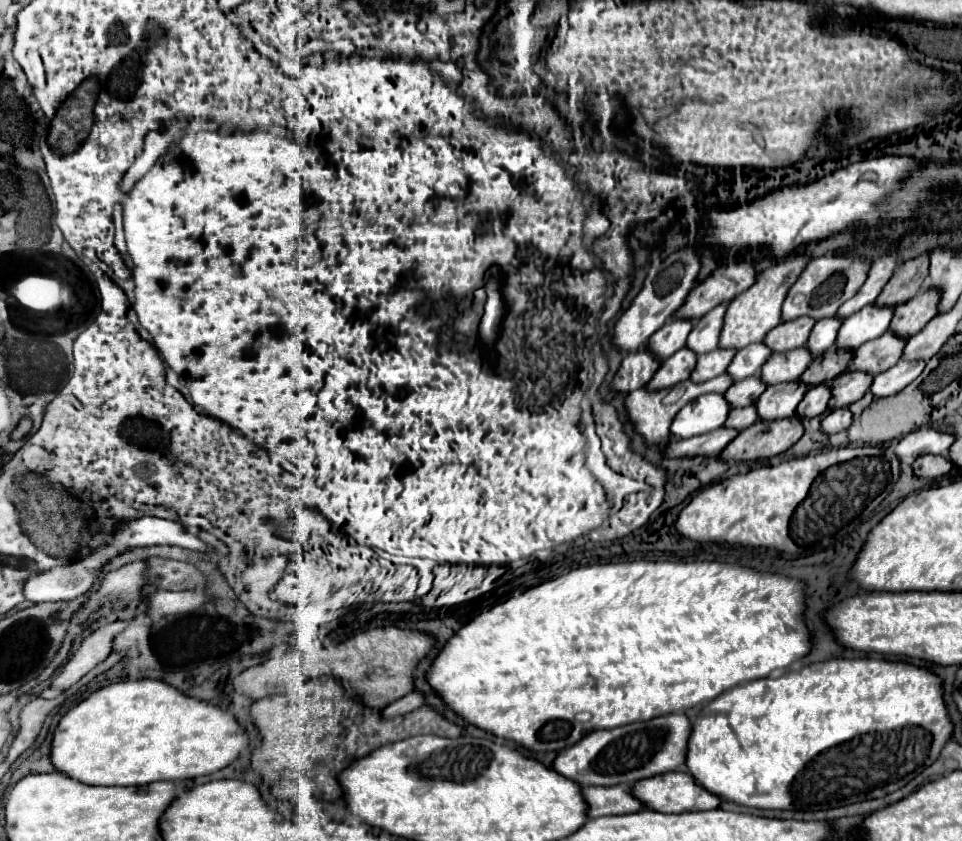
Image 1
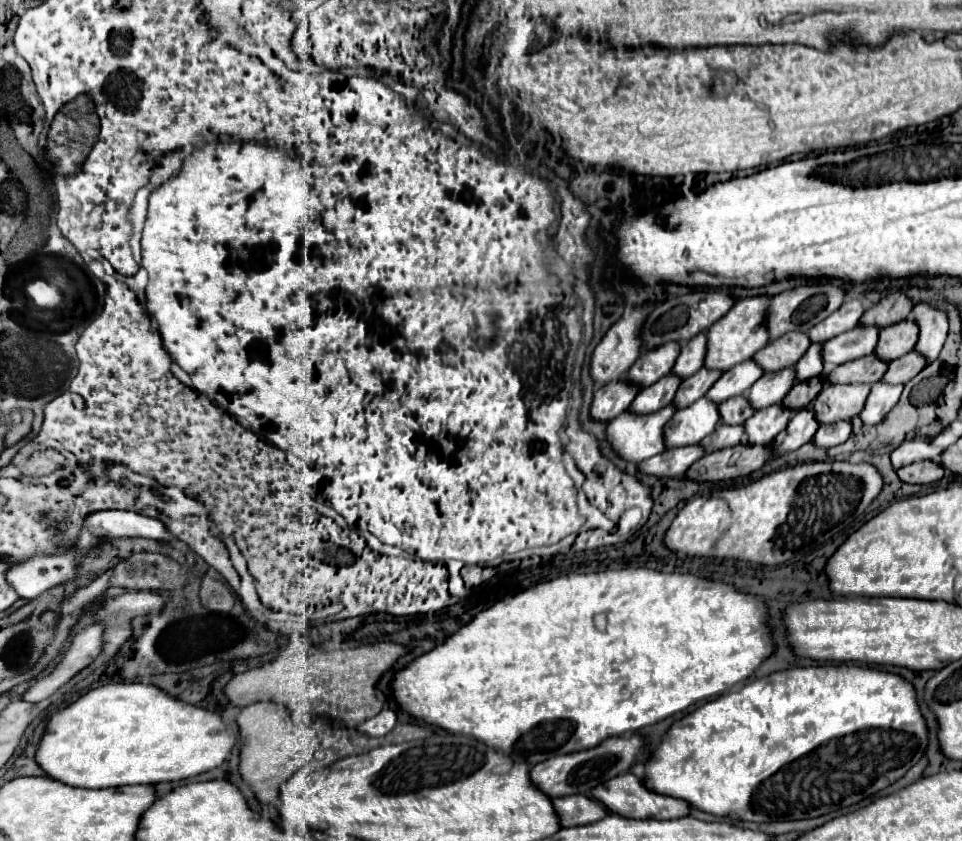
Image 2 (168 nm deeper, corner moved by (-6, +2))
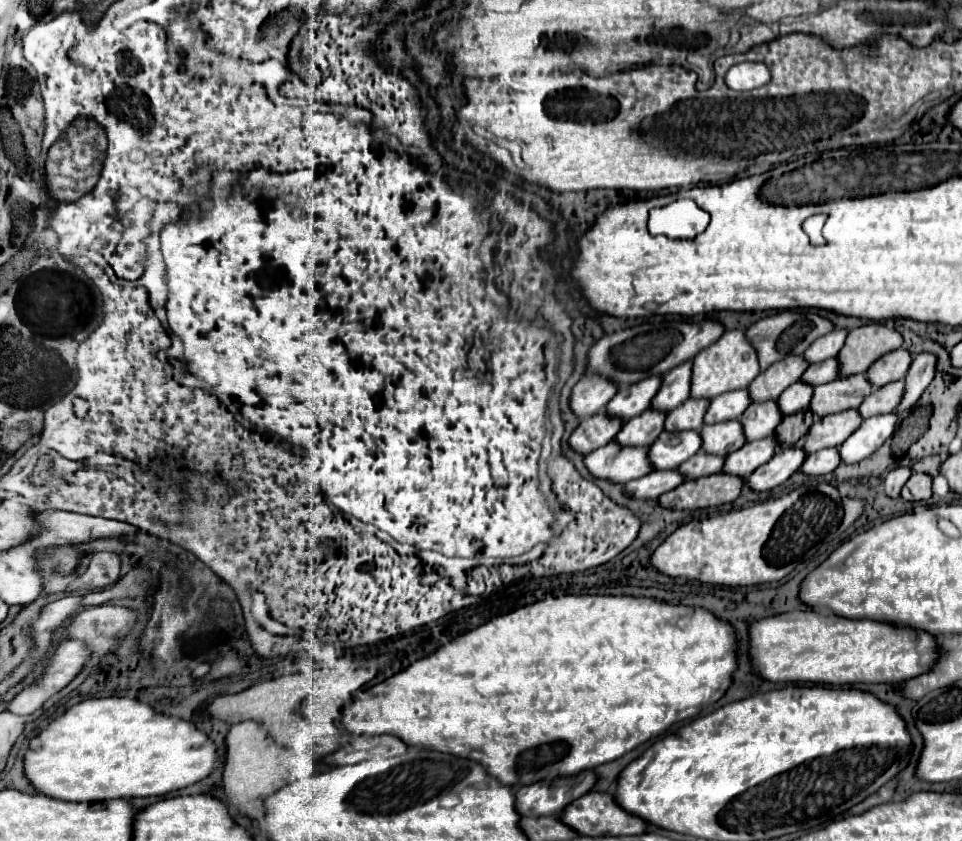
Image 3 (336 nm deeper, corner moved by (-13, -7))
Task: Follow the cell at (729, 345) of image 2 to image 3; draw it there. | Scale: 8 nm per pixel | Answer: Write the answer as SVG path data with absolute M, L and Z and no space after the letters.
M744 329L726 331L714 345L702 349L698 357L694 357L694 375L692 375L692 397L708 397L714 399L718 393L734 391L748 387L750 381L760 373L758 355L752 343L746 337Z

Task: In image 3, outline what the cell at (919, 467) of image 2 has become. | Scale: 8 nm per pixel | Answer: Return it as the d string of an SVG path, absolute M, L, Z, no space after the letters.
M914 473L902 489L904 501L926 501L932 495L932 477L926 473Z

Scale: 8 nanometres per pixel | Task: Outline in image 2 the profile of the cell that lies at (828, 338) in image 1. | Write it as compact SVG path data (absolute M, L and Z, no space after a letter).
M811 344L803 358L795 364L795 382L811 380L813 376L821 376L823 362L821 362L821 344Z

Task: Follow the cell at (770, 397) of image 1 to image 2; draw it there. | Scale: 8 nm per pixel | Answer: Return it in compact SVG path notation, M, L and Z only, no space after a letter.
M781 404L757 410L745 424L745 436L747 444L751 446L767 446L783 428L787 428L787 422L791 420L793 412L783 408Z

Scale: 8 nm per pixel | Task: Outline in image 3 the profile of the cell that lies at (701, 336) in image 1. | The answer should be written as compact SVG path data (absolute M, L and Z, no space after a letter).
M686 361L678 365L678 369L672 369L670 373L664 375L662 387L656 393L652 407L666 413L676 409L682 401L690 397L690 381L692 381L692 361Z

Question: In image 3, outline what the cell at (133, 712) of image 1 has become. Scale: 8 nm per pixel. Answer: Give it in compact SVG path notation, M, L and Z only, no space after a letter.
M100 697L100 699L86 699L74 707L70 707L64 715L60 715L58 719L54 719L38 737L34 737L30 741L30 749L26 751L24 757L24 771L26 777L30 779L30 783L44 795L62 799L62 801L104 801L104 799L120 799L120 797L150 797L150 795L166 795L168 791L178 791L184 789L192 783L198 783L202 779L206 779L218 763L218 753L216 753L216 743L198 727L194 727L190 721L184 721L180 717L170 717L170 715L162 715L162 713L154 713L154 709L138 699L130 699L130 697Z

